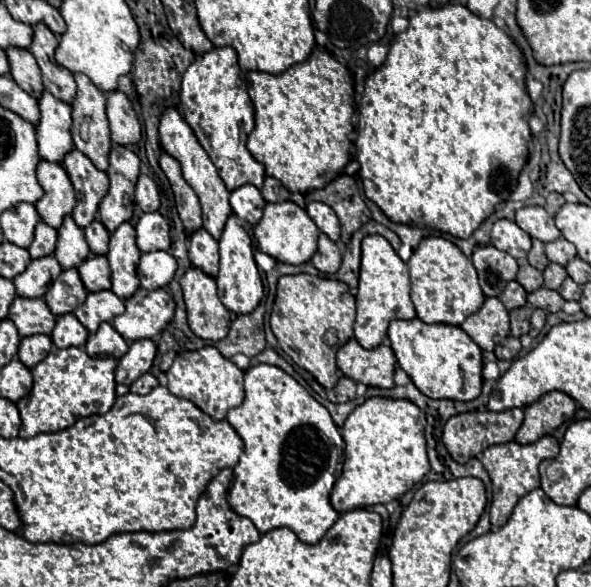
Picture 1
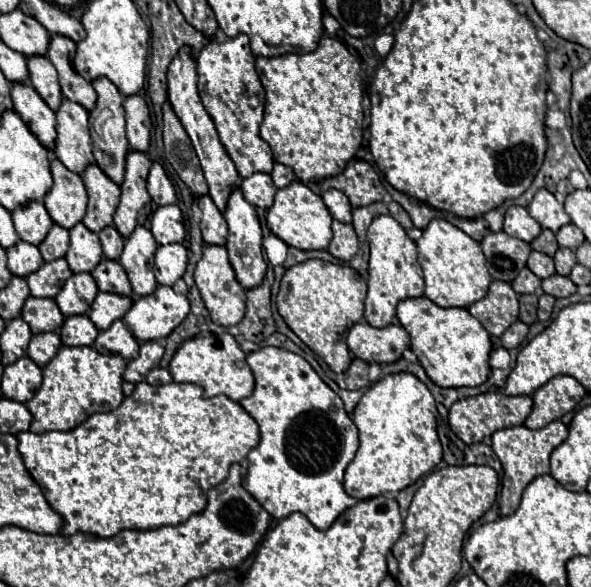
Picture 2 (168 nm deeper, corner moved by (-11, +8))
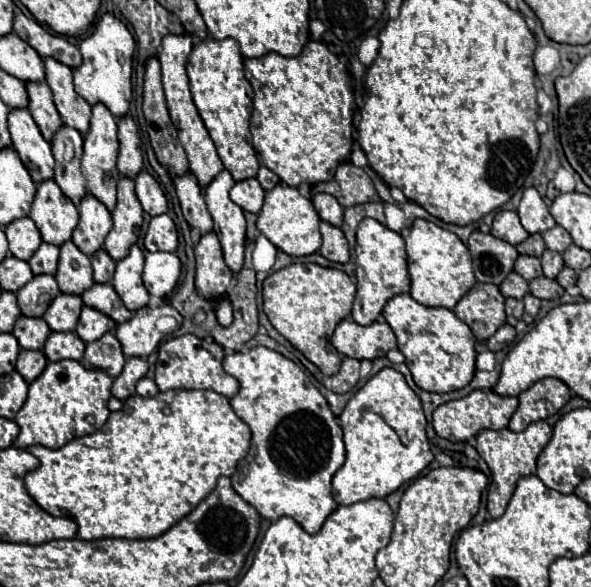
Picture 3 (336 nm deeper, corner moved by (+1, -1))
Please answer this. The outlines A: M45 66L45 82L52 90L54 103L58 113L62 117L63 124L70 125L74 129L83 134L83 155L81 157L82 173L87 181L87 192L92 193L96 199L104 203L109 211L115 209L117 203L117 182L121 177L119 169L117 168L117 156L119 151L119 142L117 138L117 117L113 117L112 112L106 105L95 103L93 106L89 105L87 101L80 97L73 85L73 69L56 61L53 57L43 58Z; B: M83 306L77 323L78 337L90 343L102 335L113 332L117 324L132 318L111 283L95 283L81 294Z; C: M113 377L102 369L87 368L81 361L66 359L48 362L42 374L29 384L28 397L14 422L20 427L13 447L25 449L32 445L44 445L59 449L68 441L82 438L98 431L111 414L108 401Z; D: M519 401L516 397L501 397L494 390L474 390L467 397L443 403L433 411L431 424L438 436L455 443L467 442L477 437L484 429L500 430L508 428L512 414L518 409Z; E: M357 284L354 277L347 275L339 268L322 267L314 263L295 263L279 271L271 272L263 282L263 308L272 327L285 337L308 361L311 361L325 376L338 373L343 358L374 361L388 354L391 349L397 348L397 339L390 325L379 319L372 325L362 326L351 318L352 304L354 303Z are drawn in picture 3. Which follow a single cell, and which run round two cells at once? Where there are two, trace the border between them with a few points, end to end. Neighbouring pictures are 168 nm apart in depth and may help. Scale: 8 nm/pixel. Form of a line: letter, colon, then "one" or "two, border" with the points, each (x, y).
A: two, border (91, 106), (88, 127), (83, 134)
B: two, border (83, 304), (85, 303), (88, 306), (101, 310), (116, 324)
C: one
D: one
E: two, border (350, 318), (344, 318), (335, 327), (329, 338), (331, 345), (343, 357)

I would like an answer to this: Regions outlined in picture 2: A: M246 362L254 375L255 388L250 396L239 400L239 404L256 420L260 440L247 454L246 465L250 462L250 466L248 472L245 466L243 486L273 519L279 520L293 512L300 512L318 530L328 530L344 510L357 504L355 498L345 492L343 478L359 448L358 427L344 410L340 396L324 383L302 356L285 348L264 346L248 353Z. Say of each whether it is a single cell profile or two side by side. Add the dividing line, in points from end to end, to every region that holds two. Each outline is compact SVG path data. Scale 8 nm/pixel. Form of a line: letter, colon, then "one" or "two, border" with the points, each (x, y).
A: one

